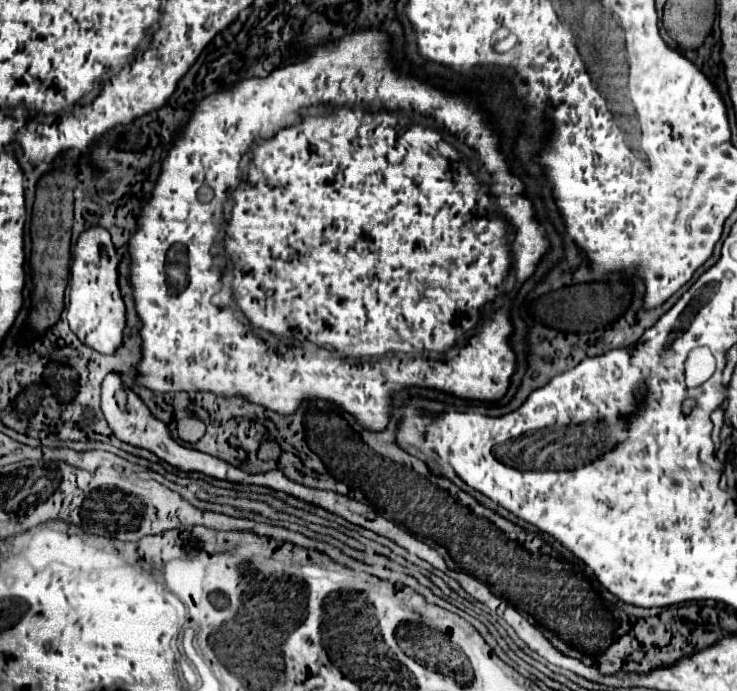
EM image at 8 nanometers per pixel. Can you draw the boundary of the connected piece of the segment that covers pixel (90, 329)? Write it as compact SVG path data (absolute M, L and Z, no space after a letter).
M102 227L84 231L76 241L70 263L70 303L66 317L76 337L98 353L114 355L114 351L122 345L126 305L118 285L118 253L114 249L110 233Z

